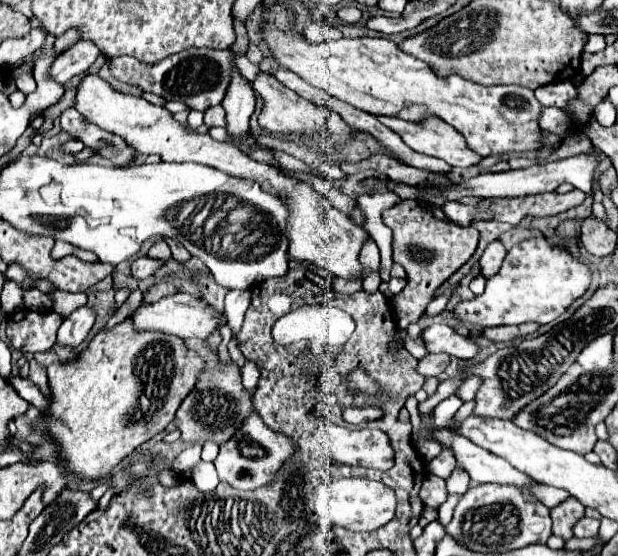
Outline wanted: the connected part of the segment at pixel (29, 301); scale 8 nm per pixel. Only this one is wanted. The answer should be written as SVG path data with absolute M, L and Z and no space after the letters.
M23 289L23 305L27 309L41 309L41 311L45 311L45 309L51 309L53 301L39 289Z

